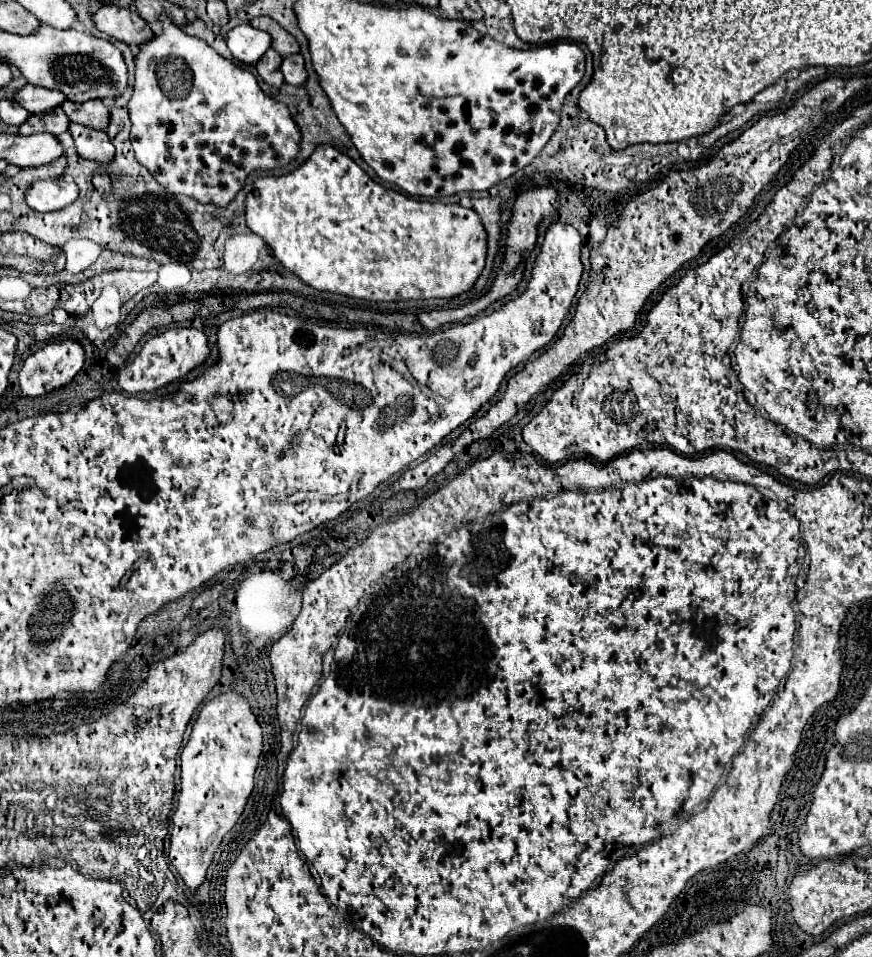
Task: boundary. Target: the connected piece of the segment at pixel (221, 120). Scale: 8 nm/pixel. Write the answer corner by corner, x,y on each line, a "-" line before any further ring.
165,14
159,16
159,24
161,24
159,32
155,32
151,40
143,42
143,44
139,46
139,52
135,54
135,82
133,82
133,96
131,96
131,100
129,100
131,144
133,144
133,148
135,148
135,156
137,156
137,160
155,176
155,180
157,180
161,186
165,186
165,190
169,190
171,194
187,194
187,196
193,196
195,200
203,202
203,204
213,202
213,204
217,204
217,206
227,206
227,204
235,198
235,194
243,188
243,184
245,184
245,180
247,180
249,174
257,172
257,170
275,170
275,168
279,168
279,166
287,166
289,160
297,156
297,152
299,152
299,138
301,138
299,128
297,128
297,124
293,122
293,118
291,118
287,106
281,104
281,102
275,102
273,98
269,98
269,96
259,88
255,76
253,76
247,68
243,68
243,66
239,66
239,64
235,64
235,62
231,62
231,60
219,56
205,40
185,34
185,32
183,32
179,26
175,26

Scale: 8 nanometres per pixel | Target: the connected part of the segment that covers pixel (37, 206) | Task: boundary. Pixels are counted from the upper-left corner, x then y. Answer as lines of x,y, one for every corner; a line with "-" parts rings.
63,174
57,178
31,182
31,186
25,190
25,202
37,212
53,212
75,202
77,194
77,184
71,180
71,176

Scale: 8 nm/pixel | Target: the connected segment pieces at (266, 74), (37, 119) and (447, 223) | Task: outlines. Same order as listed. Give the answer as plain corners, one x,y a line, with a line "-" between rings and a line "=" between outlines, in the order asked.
271,48
263,54
263,58
259,58
259,62
257,62
257,72
259,72
259,76
261,76
269,86
279,88
279,86
283,84
283,74
281,74
281,70
279,70
281,62
283,62
283,58
281,58
279,54
275,54
275,50
271,50
=
61,106
45,112
45,114
31,114
21,126
19,126
19,134
37,134
37,132
49,132
53,136
59,136
63,132
67,132
69,126
69,118
67,114
61,110
=
321,144
313,150
313,154
293,172
283,174
283,176
263,176
253,182
253,190
245,198
245,220
251,232
261,236
267,246
271,248
273,256
293,274
297,274
305,284
317,288
317,290
327,290
327,292
337,292
353,298
363,298
363,300
373,300
373,302
397,302
397,300
409,300
409,298
451,298
461,292
467,292
473,288
475,280
479,278
485,258
487,258
487,232
483,230
479,214
475,210
467,210
459,204
441,204
441,202
427,202
427,200
415,200
411,196
405,196
401,192
395,192
391,188
385,188
377,182
373,182
349,156
343,152
335,150
329,144

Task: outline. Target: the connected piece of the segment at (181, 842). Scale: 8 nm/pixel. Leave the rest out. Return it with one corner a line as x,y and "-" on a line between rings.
225,692
201,708
189,742
181,752
181,794
169,842
169,862
189,890
203,884
223,836
243,814
253,792
253,774
261,748
261,726
243,696

